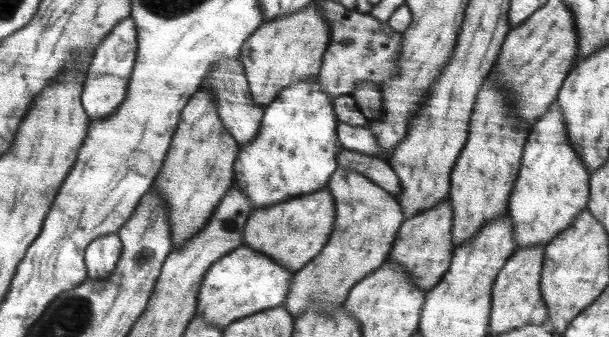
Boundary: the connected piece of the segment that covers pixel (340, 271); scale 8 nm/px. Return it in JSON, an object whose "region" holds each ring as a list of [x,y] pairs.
{"region":[[[339,167],[327,186],[336,205],[334,228],[322,252],[292,278],[291,292],[283,304],[294,318],[312,304],[320,313],[332,313],[334,307],[342,305],[356,284],[384,264],[406,220],[403,206],[391,191],[354,169]]]}

